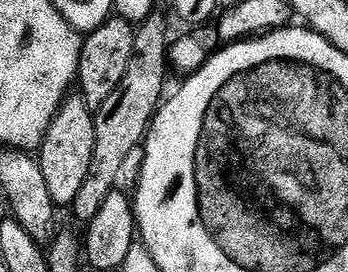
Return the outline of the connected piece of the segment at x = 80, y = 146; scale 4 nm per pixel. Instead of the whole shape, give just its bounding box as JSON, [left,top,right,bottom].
[39,94,94,207]

